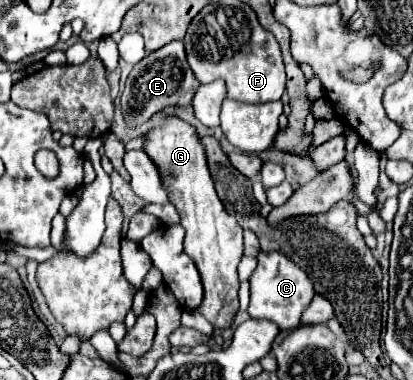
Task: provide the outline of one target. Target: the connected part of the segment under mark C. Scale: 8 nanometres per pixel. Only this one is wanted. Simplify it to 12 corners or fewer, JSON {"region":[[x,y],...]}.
{"region":[[260,251],[250,317],[300,327],[312,279],[280,251]]}

